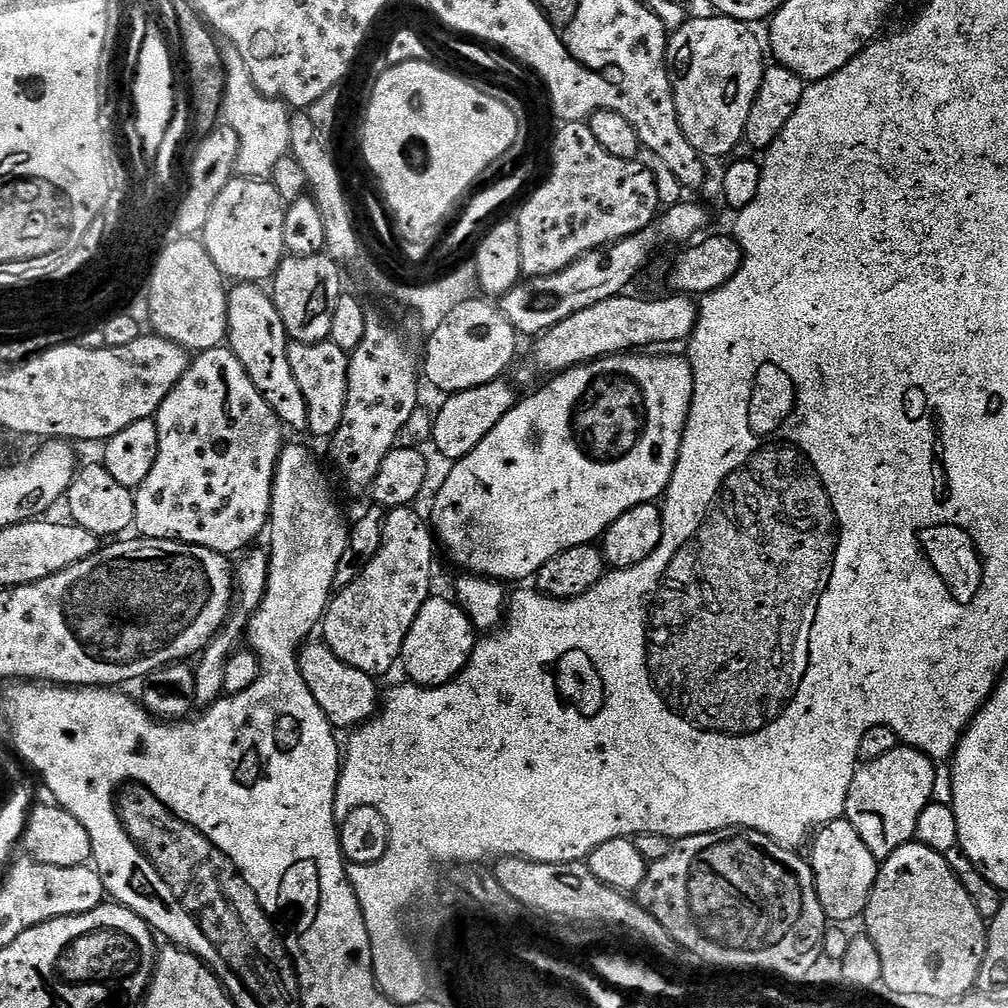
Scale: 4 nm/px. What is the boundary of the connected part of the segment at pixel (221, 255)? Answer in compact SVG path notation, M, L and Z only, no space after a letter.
M234 178L228 183L226 190L222 190L218 198L214 198L214 206L210 206L210 214L206 218L202 243L212 265L218 269L225 281L263 285L276 275L277 270L280 269L281 260L286 256L282 242L284 209L277 197L275 183L261 180Z

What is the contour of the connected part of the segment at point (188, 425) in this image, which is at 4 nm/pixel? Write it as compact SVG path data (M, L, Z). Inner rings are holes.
M221 346L199 353L172 387L154 419L158 430L158 454L150 474L146 474L146 482L134 492L135 531L140 531L148 542L173 540L176 546L218 552L229 558L235 557L235 552L243 553L252 546L247 544L254 543L260 531L263 528L265 531L270 524L272 476L280 460L282 425L254 382L250 382L231 347Z

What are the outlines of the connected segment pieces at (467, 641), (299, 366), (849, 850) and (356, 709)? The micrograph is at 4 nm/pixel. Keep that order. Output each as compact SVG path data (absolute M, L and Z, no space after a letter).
M430 598L422 610L418 610L418 618L414 618L406 634L404 649L400 652L402 668L404 664L404 672L411 683L425 690L441 688L464 669L477 643L472 624L455 603Z
M330 342L322 344L289 343L288 361L294 374L294 382L298 382L298 390L302 390L302 398L306 400L308 411L307 431L324 438L332 437L342 422L342 410L346 404L348 389L348 357L338 346Z
M846 818L832 820L823 825L811 837L811 844L812 882L816 885L816 897L825 917L840 926L847 925L847 920L852 920L855 916L856 919L863 917L866 902L880 873L876 856L870 854L870 850L861 842Z
M317 642L313 648L305 647L299 653L298 663L305 686L314 698L314 702L322 710L322 714L332 723L333 729L355 730L376 715L378 711L377 681L366 673L343 664L323 643Z

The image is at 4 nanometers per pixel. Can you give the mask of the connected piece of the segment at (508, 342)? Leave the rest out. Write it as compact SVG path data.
M469 298L439 321L422 352L422 376L443 394L474 390L501 379L516 356L518 333L506 316L483 299Z

